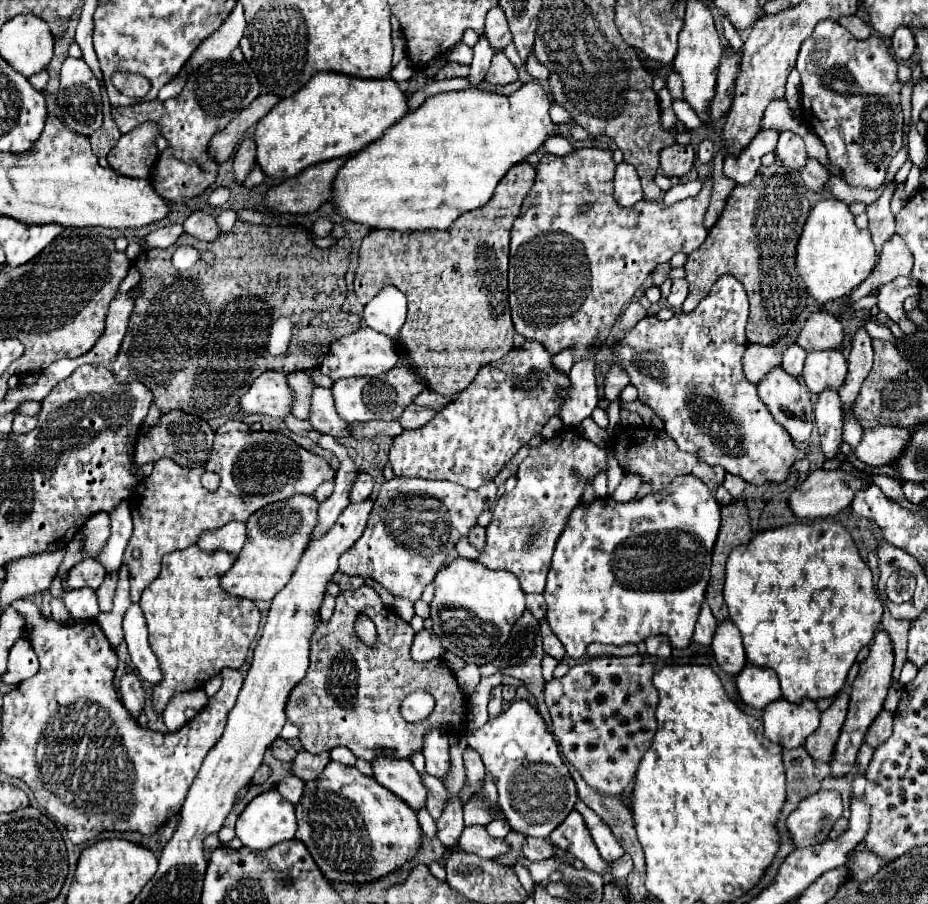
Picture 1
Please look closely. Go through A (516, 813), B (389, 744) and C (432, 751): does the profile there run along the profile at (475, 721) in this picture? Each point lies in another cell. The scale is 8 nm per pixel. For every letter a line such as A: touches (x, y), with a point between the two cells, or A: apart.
A: touches (481, 726)
B: touches (467, 712)
C: apart

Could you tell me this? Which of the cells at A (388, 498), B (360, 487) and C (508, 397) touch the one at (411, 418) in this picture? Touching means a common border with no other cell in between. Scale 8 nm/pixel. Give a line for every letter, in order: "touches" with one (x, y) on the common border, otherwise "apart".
A: apart
B: apart
C: touches (422, 425)

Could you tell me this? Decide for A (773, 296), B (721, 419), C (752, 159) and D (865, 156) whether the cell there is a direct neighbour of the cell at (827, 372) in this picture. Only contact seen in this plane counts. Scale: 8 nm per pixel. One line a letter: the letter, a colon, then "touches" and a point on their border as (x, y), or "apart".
A: apart
B: apart
C: apart
D: apart

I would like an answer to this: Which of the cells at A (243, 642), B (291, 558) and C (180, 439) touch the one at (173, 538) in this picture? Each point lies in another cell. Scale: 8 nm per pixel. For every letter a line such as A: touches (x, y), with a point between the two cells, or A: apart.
A: touches (161, 566)
B: touches (277, 502)
C: touches (187, 466)

